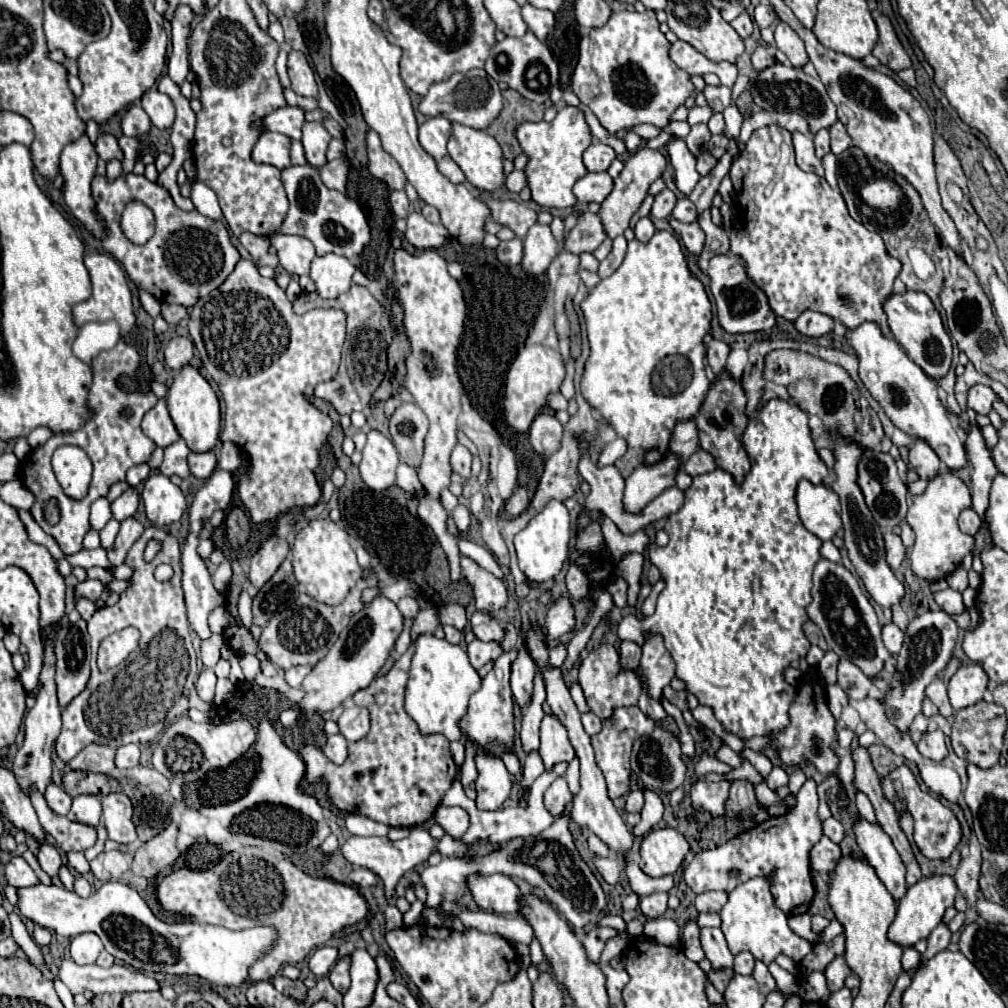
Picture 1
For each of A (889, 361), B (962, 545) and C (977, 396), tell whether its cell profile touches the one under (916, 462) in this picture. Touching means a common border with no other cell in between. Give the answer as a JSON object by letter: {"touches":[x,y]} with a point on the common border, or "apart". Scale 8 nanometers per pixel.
{"A":{"touches":[932,450]},"B":{"touches":[936,475]},"C":"apart"}

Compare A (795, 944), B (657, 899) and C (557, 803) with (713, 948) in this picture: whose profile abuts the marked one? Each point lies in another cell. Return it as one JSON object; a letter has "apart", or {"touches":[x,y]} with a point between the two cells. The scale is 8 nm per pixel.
{"A":{"touches":[722,933]},"B":"apart","C":"apart"}

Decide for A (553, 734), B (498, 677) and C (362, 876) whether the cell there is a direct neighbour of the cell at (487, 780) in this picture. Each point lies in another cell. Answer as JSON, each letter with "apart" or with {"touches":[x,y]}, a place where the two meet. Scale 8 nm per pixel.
{"A":"apart","B":{"touches":[476,765]},"C":"apart"}

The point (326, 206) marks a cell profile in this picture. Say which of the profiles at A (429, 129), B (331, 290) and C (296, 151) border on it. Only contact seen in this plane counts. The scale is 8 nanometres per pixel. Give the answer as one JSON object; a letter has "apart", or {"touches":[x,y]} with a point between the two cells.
{"A":"apart","B":{"touches":[336,254]},"C":{"touches":[299,164]}}

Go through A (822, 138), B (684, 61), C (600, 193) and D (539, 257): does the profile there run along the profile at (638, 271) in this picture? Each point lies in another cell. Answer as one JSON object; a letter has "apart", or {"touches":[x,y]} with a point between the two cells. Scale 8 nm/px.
{"A":"apart","B":"apart","C":"apart","D":"apart"}

